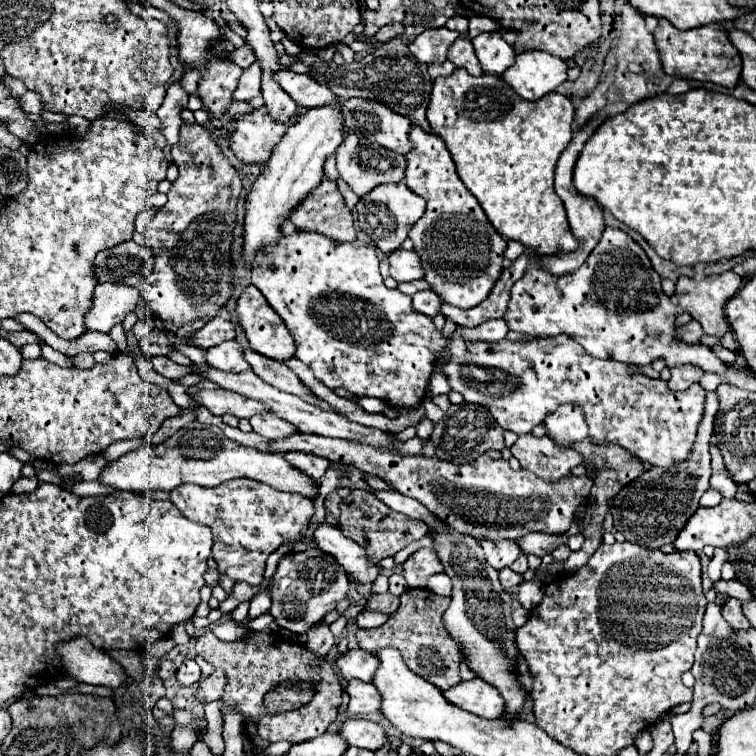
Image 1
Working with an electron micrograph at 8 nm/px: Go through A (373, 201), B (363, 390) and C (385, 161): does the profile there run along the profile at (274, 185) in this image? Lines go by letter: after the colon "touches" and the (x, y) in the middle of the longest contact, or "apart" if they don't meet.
A: apart
B: touches (263, 246)
C: touches (341, 142)

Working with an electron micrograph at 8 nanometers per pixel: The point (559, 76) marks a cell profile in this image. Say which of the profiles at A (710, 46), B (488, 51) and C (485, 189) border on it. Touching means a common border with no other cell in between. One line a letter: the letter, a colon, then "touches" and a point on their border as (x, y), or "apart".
A: apart
B: touches (508, 67)
C: touches (520, 95)

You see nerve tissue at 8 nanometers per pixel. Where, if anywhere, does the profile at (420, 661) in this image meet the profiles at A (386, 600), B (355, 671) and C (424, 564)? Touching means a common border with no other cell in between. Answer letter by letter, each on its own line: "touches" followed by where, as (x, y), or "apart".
A: touches (398, 606)
B: touches (365, 650)
C: touches (416, 588)

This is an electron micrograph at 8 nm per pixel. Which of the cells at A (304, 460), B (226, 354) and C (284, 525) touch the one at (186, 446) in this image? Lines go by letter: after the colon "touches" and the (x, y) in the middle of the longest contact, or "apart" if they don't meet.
A: touches (296, 467)
B: apart
C: touches (246, 478)

